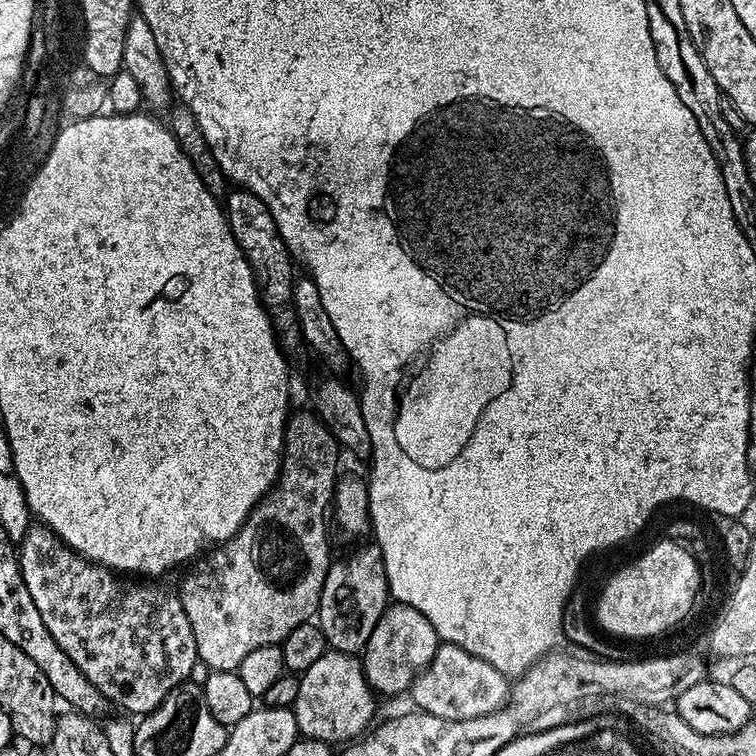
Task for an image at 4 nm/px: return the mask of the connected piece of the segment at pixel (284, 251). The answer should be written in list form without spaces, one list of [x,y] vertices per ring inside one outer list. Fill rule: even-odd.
[[[240,188],[237,192],[229,191],[223,197],[222,207],[224,215],[228,218],[228,225],[242,250],[242,254],[250,262],[252,273],[256,276],[256,289],[260,291],[260,299],[268,316],[272,319],[272,331],[276,339],[280,341],[285,349],[291,350],[297,343],[301,343],[300,327],[296,321],[296,312],[292,309],[292,264],[294,256],[290,251],[290,244],[280,237],[276,229],[277,217],[270,214],[266,202],[255,191],[247,192]]]

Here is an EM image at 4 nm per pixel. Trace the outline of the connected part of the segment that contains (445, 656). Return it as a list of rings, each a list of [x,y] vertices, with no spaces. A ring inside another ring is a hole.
[[[441,643],[428,667],[412,684],[410,697],[415,702],[413,705],[421,712],[450,718],[451,721],[462,721],[496,712],[506,705],[510,692],[509,679],[495,670],[494,666],[482,662],[476,655],[469,654],[461,647]]]

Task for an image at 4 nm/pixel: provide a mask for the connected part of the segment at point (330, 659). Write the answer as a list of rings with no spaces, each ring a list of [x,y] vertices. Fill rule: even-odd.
[[[324,652],[322,658],[310,666],[310,670],[303,672],[299,681],[294,711],[301,737],[340,746],[357,739],[373,723],[377,697],[364,676],[363,663],[353,653]]]

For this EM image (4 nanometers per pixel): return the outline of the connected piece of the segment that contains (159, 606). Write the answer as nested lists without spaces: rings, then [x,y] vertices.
[[[43,526],[29,527],[24,539],[18,544],[20,574],[25,580],[30,597],[38,606],[42,622],[81,670],[82,674],[98,688],[102,695],[128,712],[147,714],[153,712],[178,685],[185,683],[193,669],[196,655],[194,630],[190,630],[190,618],[182,610],[179,595],[159,588],[156,582],[141,582],[136,578],[125,578],[111,568],[85,560],[57,540]]]

